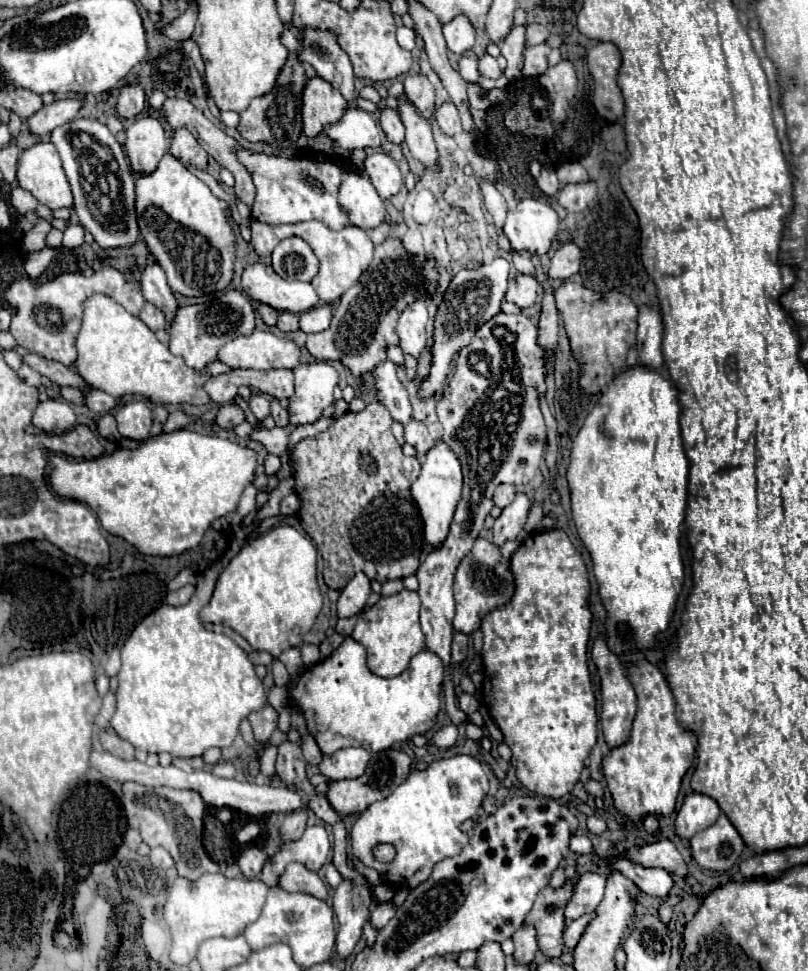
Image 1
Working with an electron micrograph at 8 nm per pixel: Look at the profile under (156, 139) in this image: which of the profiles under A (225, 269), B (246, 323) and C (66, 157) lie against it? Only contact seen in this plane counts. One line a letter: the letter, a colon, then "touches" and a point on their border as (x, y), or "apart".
A: touches (154, 170)
B: apart
C: touches (127, 159)

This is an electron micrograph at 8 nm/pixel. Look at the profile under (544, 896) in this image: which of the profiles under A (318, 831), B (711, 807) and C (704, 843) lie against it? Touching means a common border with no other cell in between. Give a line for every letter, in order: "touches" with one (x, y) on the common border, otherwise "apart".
A: apart
B: apart
C: apart

